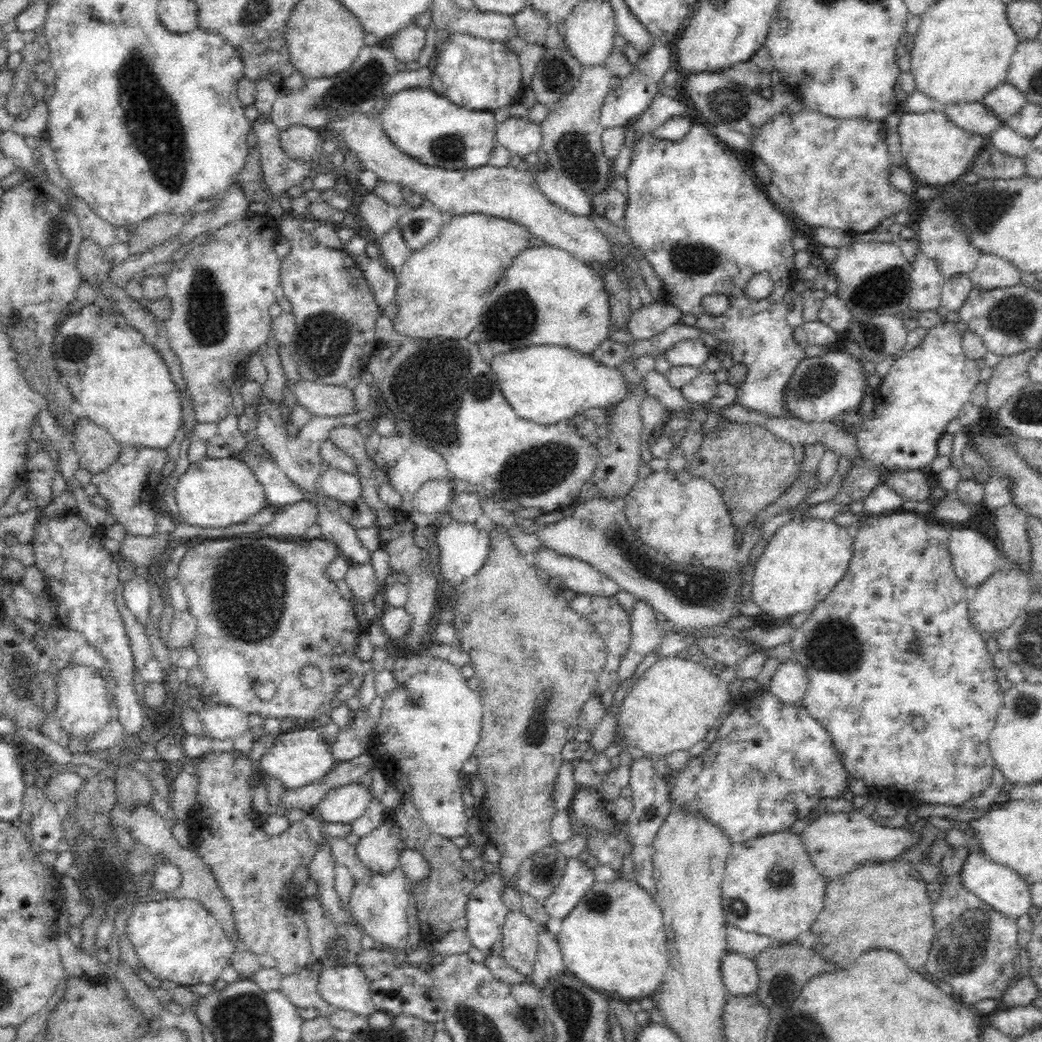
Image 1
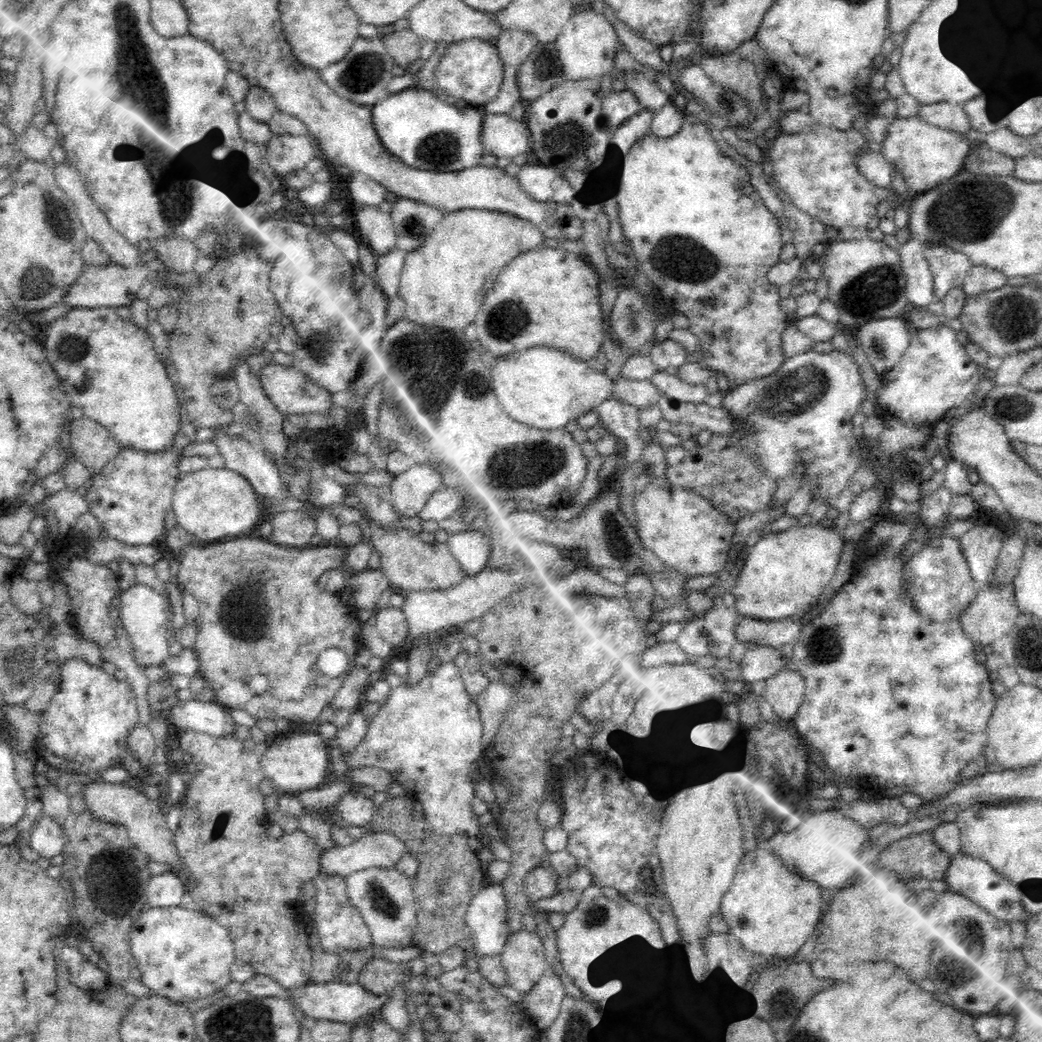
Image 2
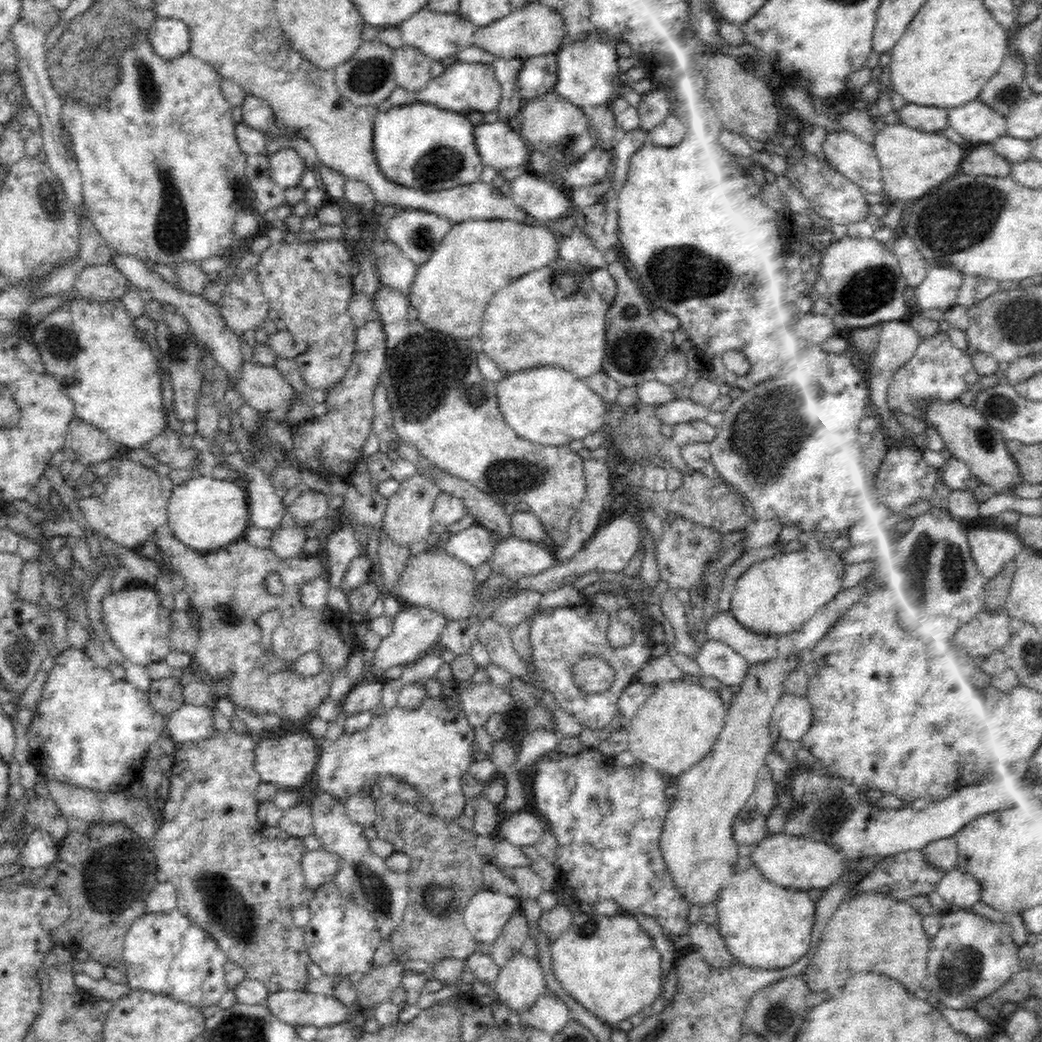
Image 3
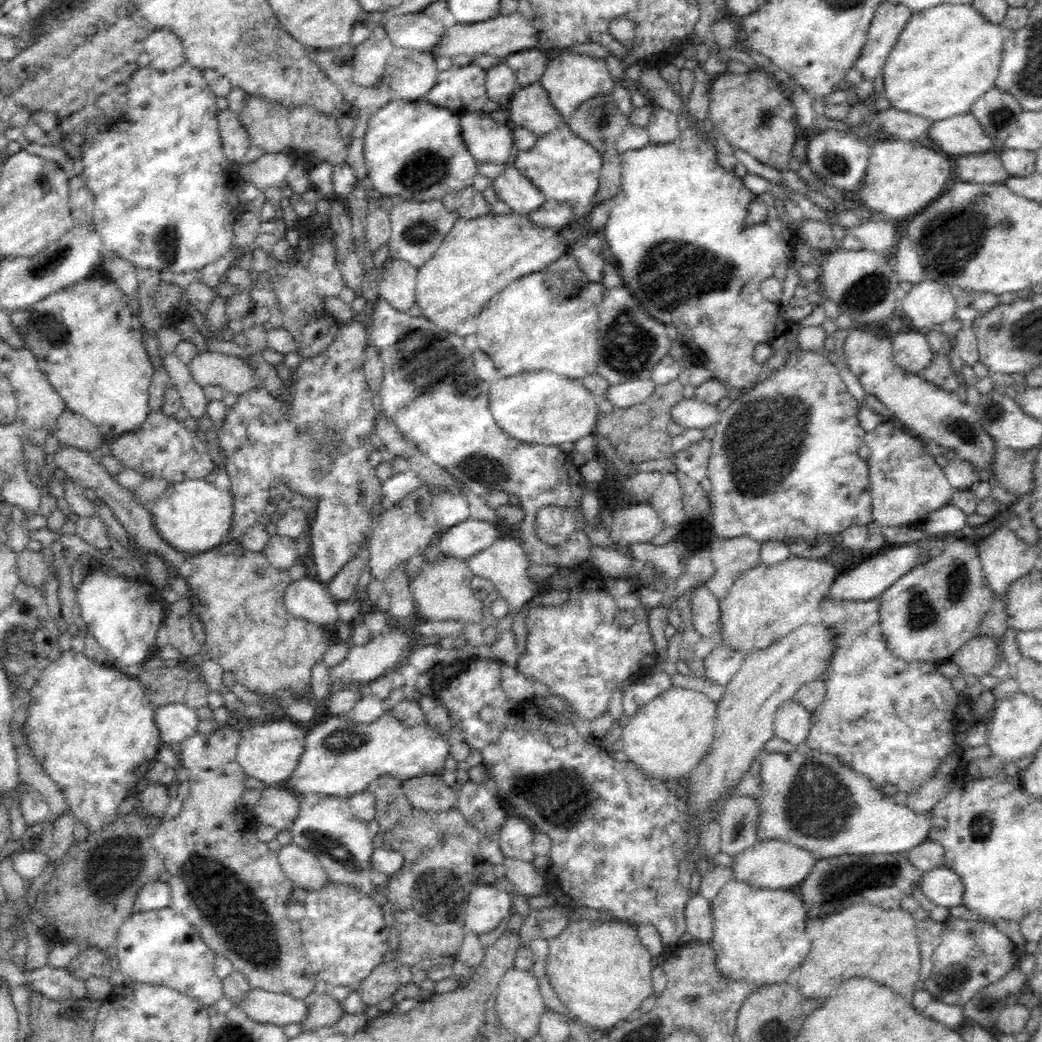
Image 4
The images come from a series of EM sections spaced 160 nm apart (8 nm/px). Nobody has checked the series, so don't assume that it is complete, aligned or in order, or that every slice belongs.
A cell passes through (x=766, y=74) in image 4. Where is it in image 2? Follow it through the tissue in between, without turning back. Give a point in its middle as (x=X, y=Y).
(x=730, y=69)

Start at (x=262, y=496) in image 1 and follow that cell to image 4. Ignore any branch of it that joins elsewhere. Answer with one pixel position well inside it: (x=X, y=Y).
(x=194, y=515)

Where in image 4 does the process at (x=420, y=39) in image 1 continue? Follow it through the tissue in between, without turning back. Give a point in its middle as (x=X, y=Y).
(x=411, y=71)

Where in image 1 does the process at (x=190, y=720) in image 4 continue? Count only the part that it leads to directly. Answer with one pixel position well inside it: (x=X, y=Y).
(x=226, y=722)

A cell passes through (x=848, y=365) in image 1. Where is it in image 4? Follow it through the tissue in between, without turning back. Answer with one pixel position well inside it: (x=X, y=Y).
(x=785, y=465)

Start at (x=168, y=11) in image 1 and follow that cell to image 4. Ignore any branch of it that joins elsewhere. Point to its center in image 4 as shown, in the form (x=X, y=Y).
(x=163, y=49)

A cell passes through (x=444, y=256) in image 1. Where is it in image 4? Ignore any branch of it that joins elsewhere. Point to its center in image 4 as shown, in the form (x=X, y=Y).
(x=480, y=254)

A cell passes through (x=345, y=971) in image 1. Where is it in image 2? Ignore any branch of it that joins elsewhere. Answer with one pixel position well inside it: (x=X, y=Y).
(x=341, y=1001)

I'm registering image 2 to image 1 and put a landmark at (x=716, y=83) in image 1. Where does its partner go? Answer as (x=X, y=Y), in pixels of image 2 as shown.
(x=712, y=79)

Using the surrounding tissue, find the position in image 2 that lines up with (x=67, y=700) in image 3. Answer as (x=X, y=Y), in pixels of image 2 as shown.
(x=68, y=699)

